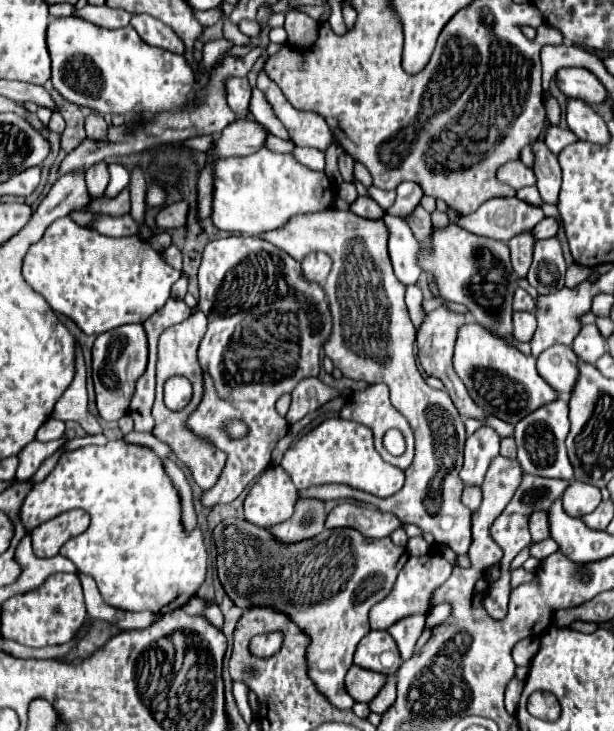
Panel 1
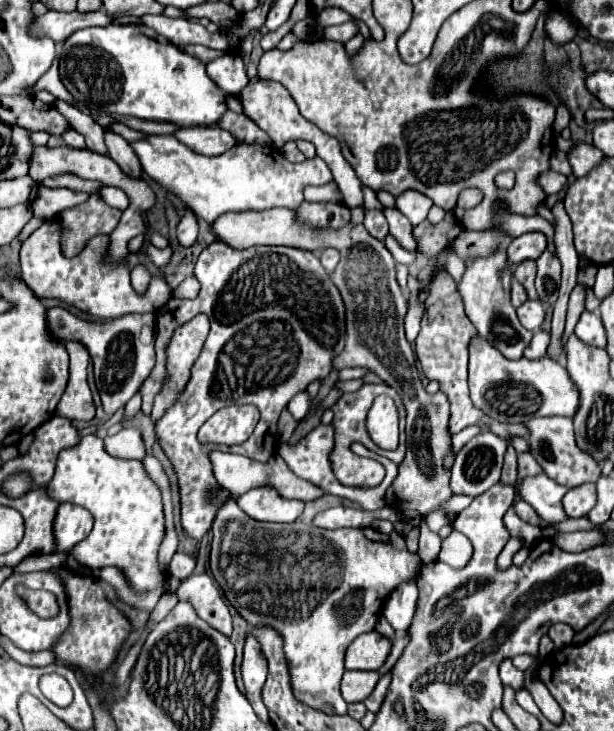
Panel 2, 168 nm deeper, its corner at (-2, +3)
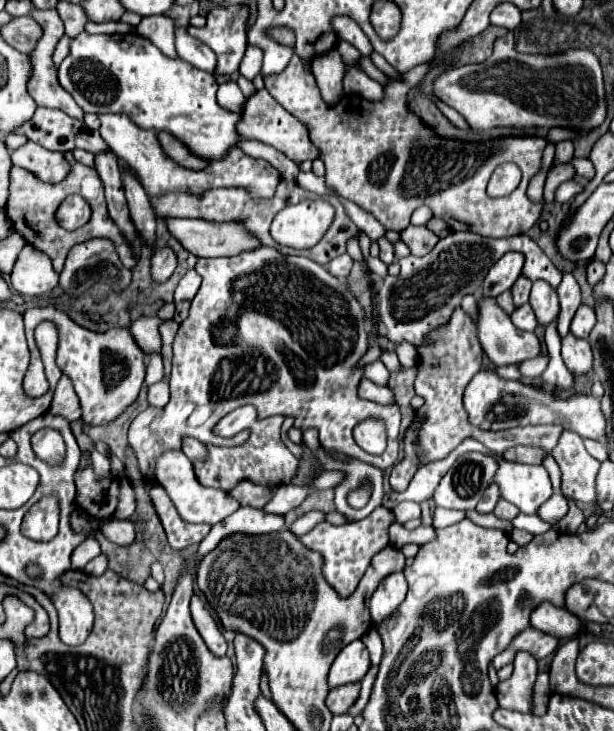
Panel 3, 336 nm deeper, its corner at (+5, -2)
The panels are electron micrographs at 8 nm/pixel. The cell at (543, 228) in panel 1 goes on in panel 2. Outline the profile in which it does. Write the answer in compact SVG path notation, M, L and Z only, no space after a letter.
M526 232L518 238L514 238L508 246L508 260L510 264L520 264L522 260L536 260L544 250L546 250L546 242L542 232Z

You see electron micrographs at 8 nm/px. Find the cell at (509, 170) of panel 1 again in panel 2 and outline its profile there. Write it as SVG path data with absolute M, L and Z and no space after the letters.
M554 170L542 172L540 186L544 186L546 194L560 194L564 190L564 186L566 186L566 176L562 176L562 174L554 172Z

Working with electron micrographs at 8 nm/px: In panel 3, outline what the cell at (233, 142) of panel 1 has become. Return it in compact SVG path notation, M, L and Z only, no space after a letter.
M159 131L159 133L157 133L157 139L159 139L159 143L161 143L165 155L171 157L173 161L177 161L177 165L181 165L181 167L185 167L185 169L193 169L193 171L205 169L207 161L203 161L203 159L191 155L189 149L187 149L181 141L177 141L171 133Z

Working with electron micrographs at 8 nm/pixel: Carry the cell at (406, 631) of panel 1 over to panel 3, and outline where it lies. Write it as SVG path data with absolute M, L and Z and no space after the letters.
M391 573L381 581L371 597L371 617L373 621L383 621L393 613L407 595L407 581L403 573Z

